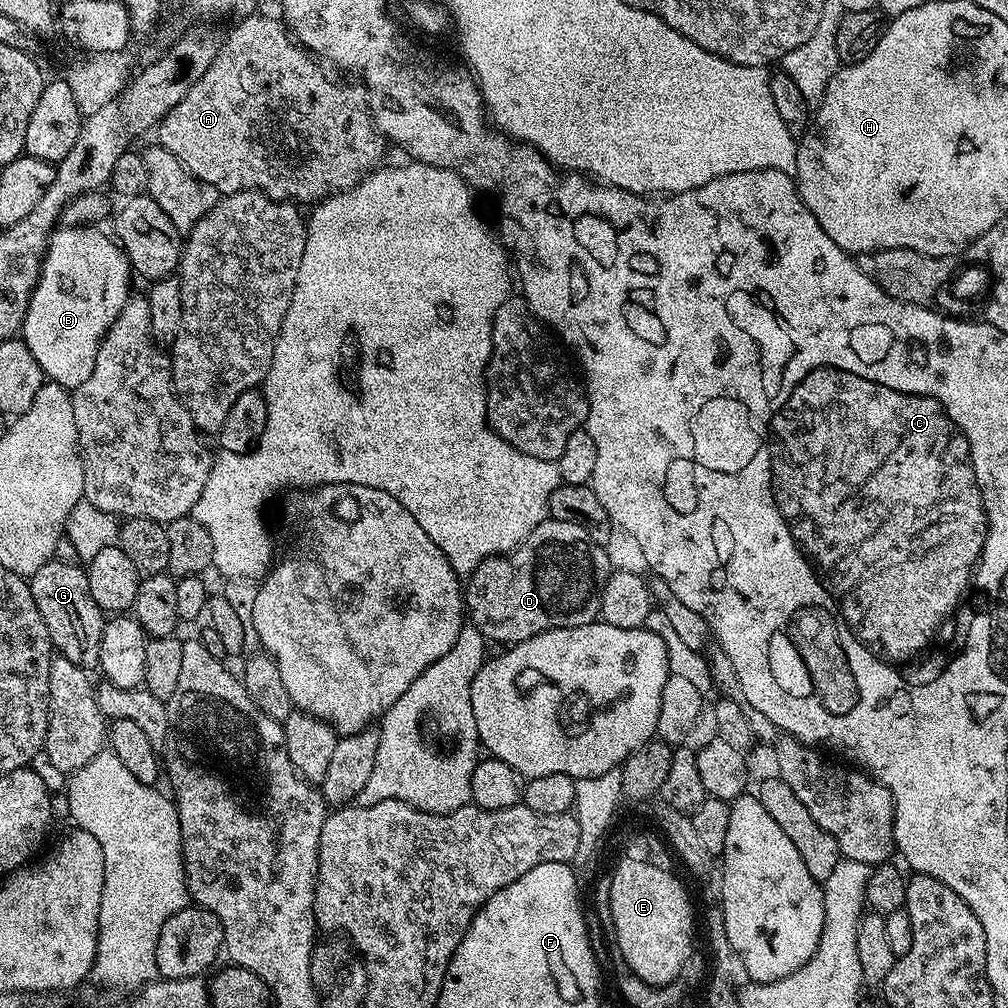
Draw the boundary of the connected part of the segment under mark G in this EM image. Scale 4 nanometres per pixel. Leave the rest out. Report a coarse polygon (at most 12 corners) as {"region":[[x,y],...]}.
{"region":[[79,563],[30,577],[53,649],[99,665],[106,613]]}

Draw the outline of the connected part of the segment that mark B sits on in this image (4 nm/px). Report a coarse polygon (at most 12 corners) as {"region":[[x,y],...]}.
{"region":[[96,226],[57,227],[24,315],[43,375],[90,378],[134,271]]}

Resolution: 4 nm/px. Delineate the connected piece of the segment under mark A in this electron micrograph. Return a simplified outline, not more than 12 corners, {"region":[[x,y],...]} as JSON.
{"region":[[248,14],[158,125],[217,193],[381,167],[363,83]]}

